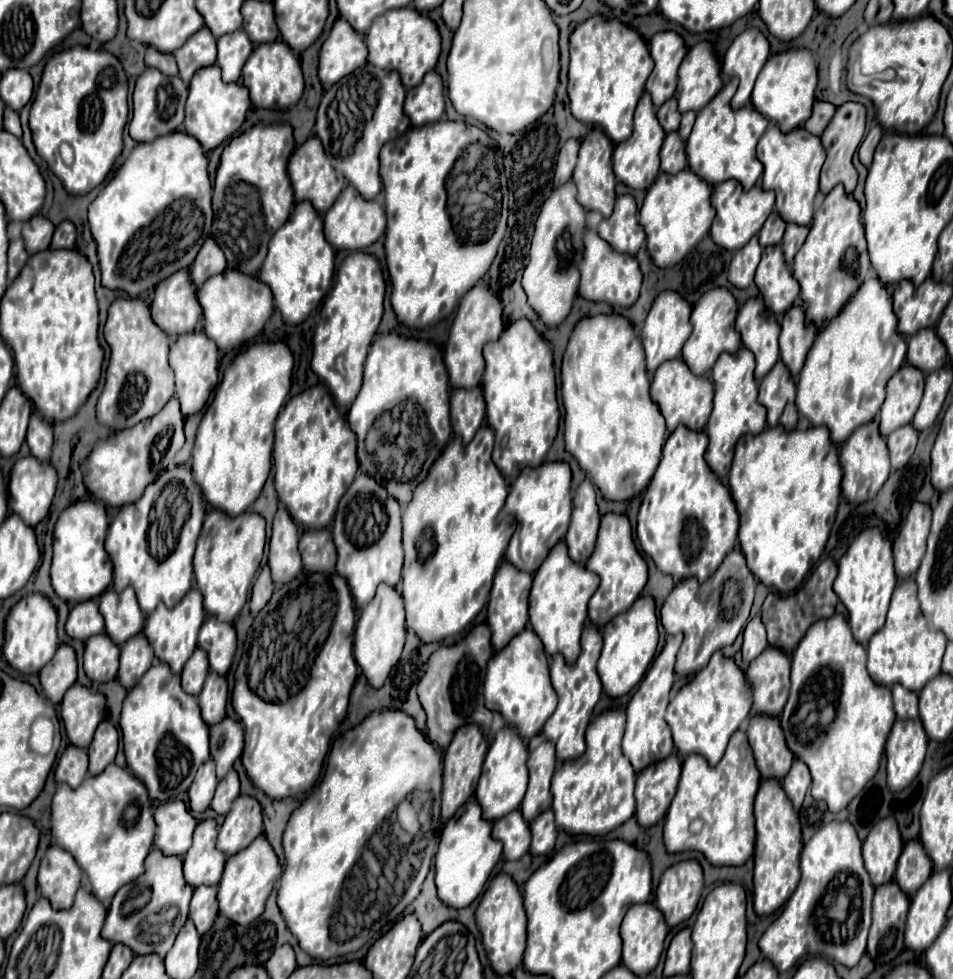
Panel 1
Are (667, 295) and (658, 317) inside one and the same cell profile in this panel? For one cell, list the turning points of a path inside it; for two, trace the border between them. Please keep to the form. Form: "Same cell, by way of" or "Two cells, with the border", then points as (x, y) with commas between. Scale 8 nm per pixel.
Same cell, by way of (657, 316)

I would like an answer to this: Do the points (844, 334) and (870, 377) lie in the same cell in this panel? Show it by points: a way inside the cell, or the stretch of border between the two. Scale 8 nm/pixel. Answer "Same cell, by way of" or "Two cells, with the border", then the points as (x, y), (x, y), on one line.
Same cell, by way of (868, 365)

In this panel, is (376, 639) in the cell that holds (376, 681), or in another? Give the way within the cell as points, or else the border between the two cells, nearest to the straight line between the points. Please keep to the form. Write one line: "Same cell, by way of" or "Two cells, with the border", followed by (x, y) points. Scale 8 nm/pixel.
Same cell, by way of (385, 654)

